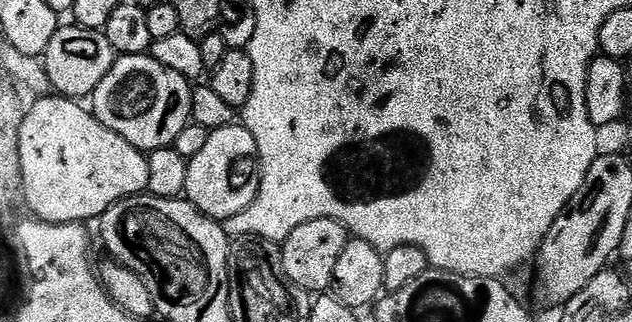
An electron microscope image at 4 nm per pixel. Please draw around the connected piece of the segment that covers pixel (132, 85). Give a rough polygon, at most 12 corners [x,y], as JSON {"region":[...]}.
{"region":[[119,56],[94,118],[143,151],[191,124],[192,85],[156,59]]}

